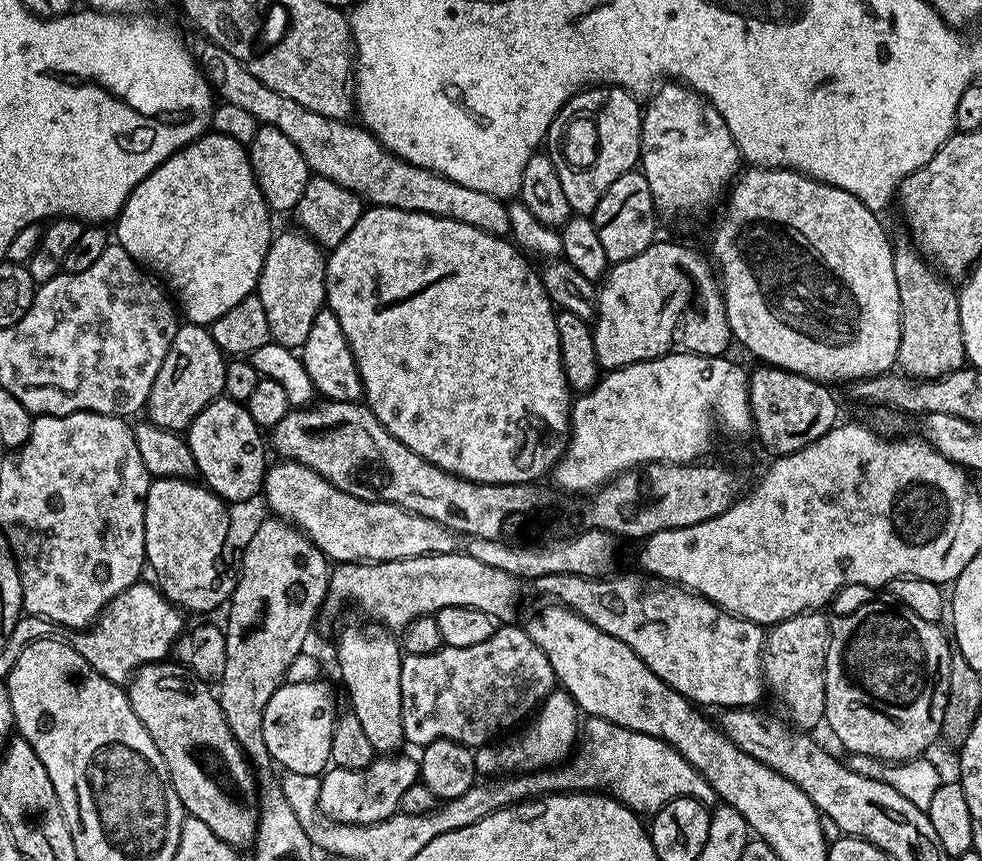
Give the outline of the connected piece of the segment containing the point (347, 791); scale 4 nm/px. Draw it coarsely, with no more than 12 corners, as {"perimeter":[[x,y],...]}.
{"perimeter":[[386,754],[321,777],[321,815],[370,825],[419,781],[415,757]]}

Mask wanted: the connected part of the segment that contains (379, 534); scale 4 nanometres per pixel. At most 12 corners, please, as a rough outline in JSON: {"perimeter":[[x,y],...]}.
{"perimeter":[[281,459],[262,500],[342,564],[450,554],[462,537]]}

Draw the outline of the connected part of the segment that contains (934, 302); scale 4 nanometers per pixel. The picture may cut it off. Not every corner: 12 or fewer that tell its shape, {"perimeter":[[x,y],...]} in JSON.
{"perimeter":[[911,243],[892,257],[895,367],[939,380],[966,364],[957,289]]}

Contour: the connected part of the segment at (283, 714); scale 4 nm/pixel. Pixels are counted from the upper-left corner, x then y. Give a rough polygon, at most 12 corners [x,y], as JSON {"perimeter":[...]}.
{"perimeter":[[323,679],[280,685],[262,738],[281,769],[320,776],[338,719]]}

